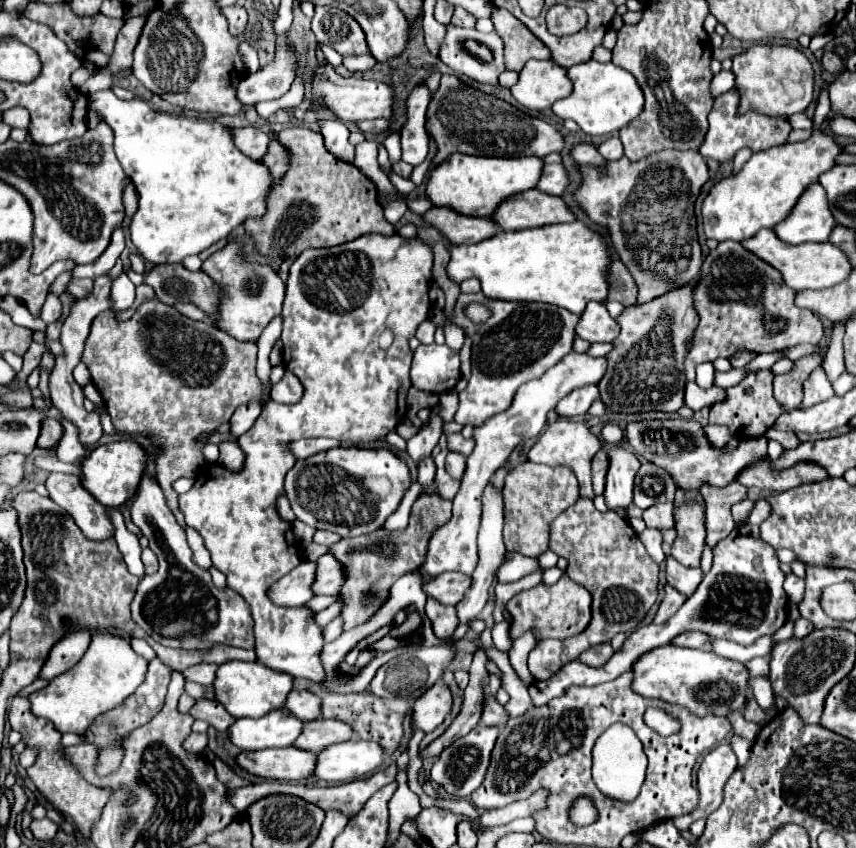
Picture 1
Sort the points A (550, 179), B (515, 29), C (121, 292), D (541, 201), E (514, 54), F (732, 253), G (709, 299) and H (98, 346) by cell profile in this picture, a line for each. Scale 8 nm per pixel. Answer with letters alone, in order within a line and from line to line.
A
B E
C
D
F G
H

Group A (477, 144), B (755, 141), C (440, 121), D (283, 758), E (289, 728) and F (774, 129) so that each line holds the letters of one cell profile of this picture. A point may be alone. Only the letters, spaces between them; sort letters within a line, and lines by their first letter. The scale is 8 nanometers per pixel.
A C
B F
D
E

